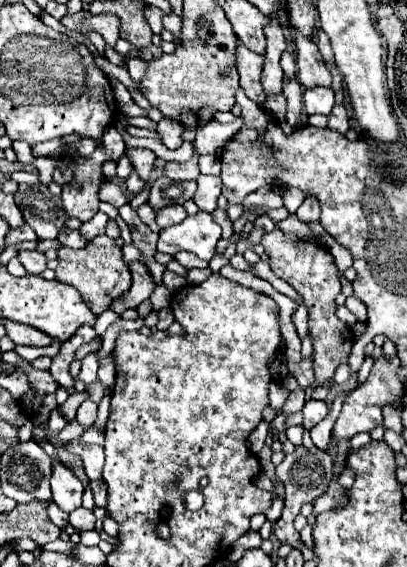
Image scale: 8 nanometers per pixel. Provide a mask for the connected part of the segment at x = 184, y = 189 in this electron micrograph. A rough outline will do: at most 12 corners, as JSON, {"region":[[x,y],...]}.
{"region":[[170,181],[152,183],[148,205],[154,213],[172,203],[186,203],[194,181]]}

